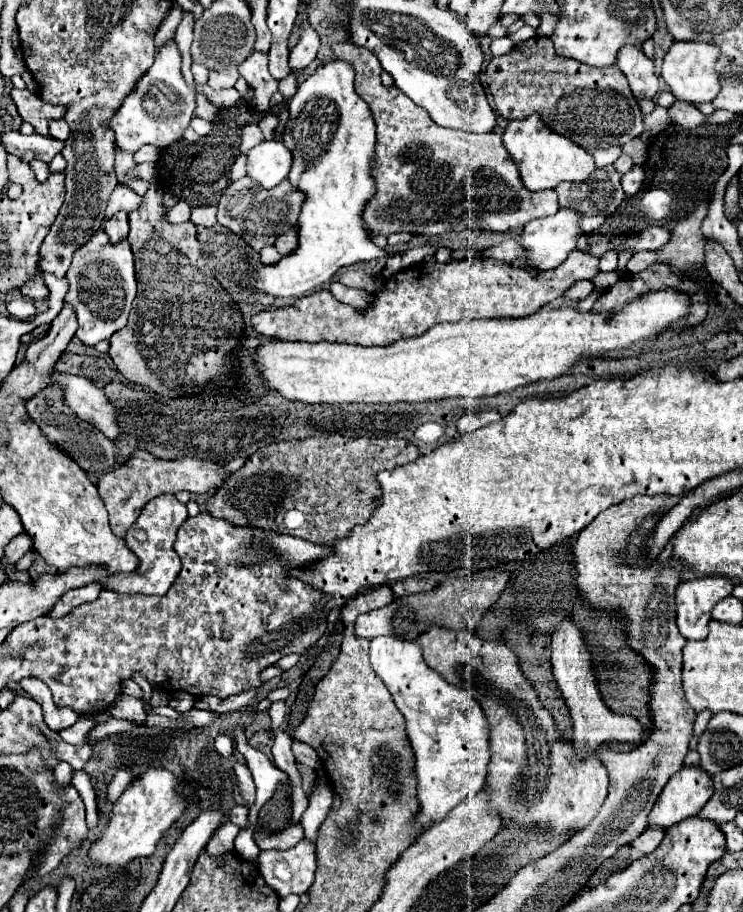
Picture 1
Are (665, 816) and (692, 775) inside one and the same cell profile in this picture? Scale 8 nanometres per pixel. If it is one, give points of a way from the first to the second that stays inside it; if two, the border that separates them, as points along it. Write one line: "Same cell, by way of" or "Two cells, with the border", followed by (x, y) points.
Same cell, by way of (668, 806)

